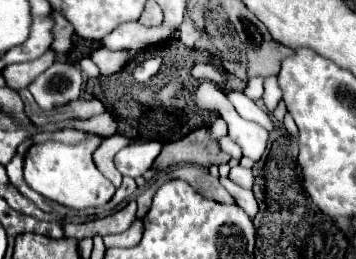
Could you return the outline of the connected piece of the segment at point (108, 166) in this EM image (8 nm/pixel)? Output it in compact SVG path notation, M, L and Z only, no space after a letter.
M119 134L119 139L109 138L107 141L105 140L104 145L98 147L94 152L94 162L96 162L98 170L100 170L106 178L110 178L116 188L120 187L122 178L120 178L120 172L116 170L116 166L114 166L114 156L131 142L131 139Z

